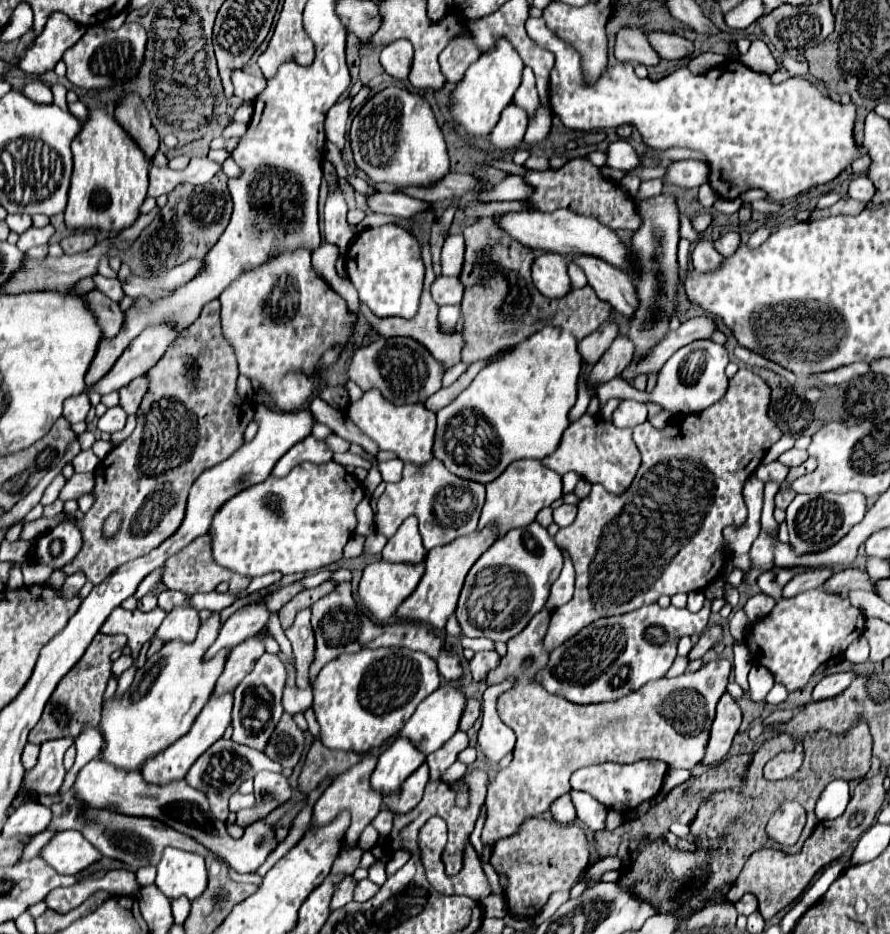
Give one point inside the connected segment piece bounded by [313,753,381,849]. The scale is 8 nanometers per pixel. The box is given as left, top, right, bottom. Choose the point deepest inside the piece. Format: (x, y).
(352, 790)

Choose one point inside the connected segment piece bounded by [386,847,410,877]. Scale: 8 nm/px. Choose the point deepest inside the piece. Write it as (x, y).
(401, 856)

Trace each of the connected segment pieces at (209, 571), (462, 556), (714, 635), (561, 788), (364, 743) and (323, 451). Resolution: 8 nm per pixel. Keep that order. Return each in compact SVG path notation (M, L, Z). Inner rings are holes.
M204 535L204 539L196 540L196 544L189 544L182 552L173 555L167 559L167 563L163 565L163 573L161 573L161 583L170 590L183 591L183 593L205 593L205 591L213 591L221 581L229 581L233 593L243 591L251 577L239 575L239 573L231 573L225 567L217 565L213 555L211 555L211 535ZM199 552L199 553L197 553Z
M487 525L481 531L455 539L453 543L431 549L425 559L425 575L423 575L419 587L409 595L409 599L399 605L397 617L423 621L423 623L443 631L447 617L455 613L455 603L459 599L459 591L463 587L465 575L469 573L469 567L491 547L491 543L495 543L497 537L499 537L499 531L495 531L495 525Z
M711 627L711 629L707 629L701 637L699 637L699 641L697 641L697 645L689 651L689 661L695 661L695 659L701 659L709 649L711 649L711 645L715 645L719 639L721 639L721 635L723 635L723 627Z
M543 609L519 635L509 639L507 655L487 677L487 685L501 683L509 675L517 677L517 685L507 691L507 695L501 695L497 703L501 721L517 735L517 745L513 749L511 765L501 769L487 789L481 843L491 849L499 839L515 835L525 819L549 811L553 801L569 793L569 779L573 771L581 767L605 761L635 763L641 759L661 759L669 765L669 769L693 769L699 761L703 765L715 765L727 755L741 725L739 705L729 693L725 693L731 673L731 663L725 659L705 663L699 671L687 671L675 679L663 677L651 681L639 691L633 691L613 703L575 705L555 695L547 695L543 687L531 681L529 675L533 675L549 659L543 649L549 619L549 611ZM525 659L531 659L533 663L529 667L521 667Z
M381 647L363 649L351 655L339 655L329 661L317 675L313 689L313 711L321 725L321 741L327 749L341 749L353 753L369 753L373 747L381 747L387 739L397 737L409 717L415 713L417 705L439 687L441 679L437 673L437 663L419 651L405 647Z
M313 435L305 437L303 441L299 441L297 445L293 445L275 465L273 475L275 477L285 477L295 465L309 461L309 463L327 463L331 461L333 451L329 449L329 445L325 441L315 439Z

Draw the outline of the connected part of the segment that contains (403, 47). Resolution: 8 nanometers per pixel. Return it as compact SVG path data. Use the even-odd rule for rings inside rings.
M405 39L393 41L381 51L381 65L385 73L389 73L395 79L407 79L411 61L413 61L413 47Z

